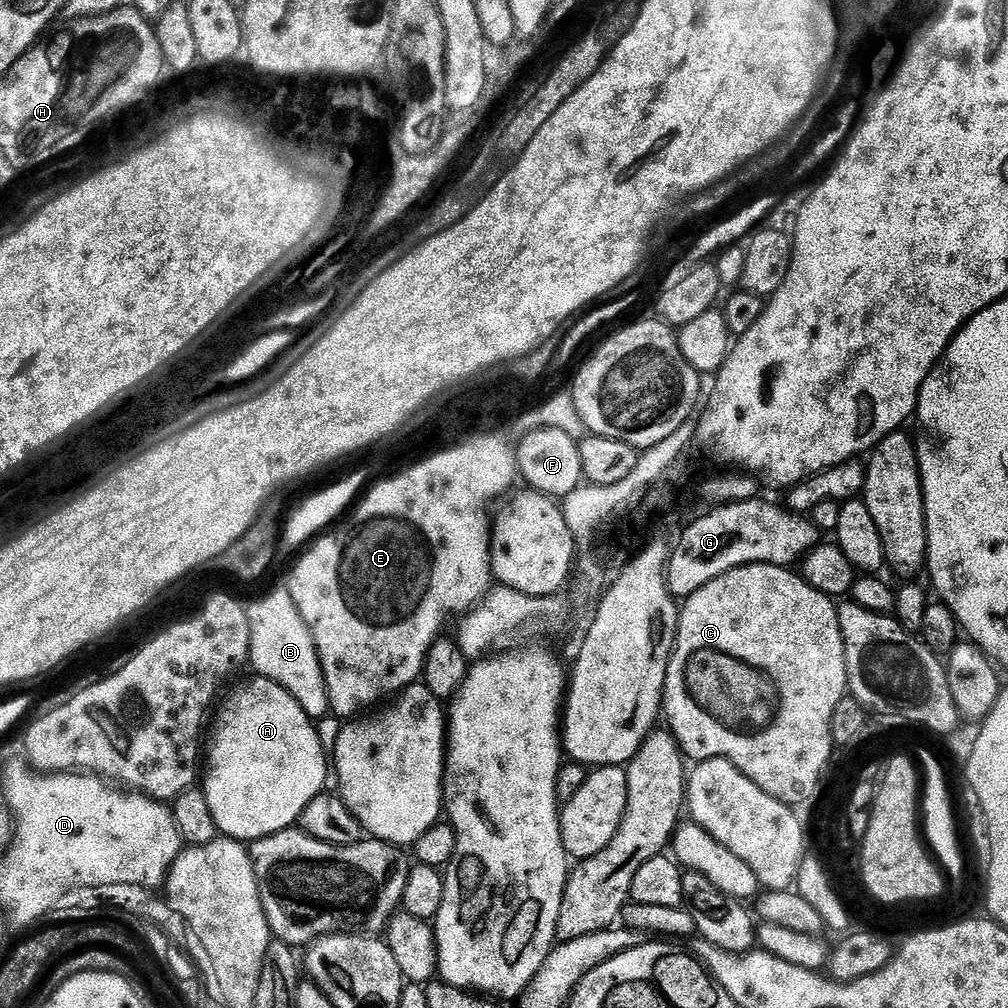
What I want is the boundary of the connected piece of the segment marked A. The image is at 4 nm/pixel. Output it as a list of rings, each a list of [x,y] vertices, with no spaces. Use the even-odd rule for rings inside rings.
[[[253,675],[252,680],[248,680],[245,684],[240,684],[228,697],[224,700],[224,705],[220,709],[217,707],[214,712],[214,720],[216,716],[216,725],[212,728],[212,749],[207,749],[206,764],[208,760],[208,773],[203,773],[202,787],[206,794],[206,802],[210,802],[210,810],[214,813],[214,822],[218,826],[218,830],[225,837],[241,842],[251,842],[261,840],[270,834],[278,834],[285,832],[286,829],[293,827],[299,821],[302,810],[306,810],[306,806],[310,806],[310,802],[315,796],[319,796],[325,791],[324,784],[330,780],[330,756],[324,753],[324,744],[320,741],[320,736],[316,733],[317,725],[311,716],[307,716],[302,710],[302,706],[298,706],[298,702],[294,702],[294,698],[290,698],[290,694],[286,690],[282,690],[282,686],[275,684],[273,680],[268,680],[265,676]]]

